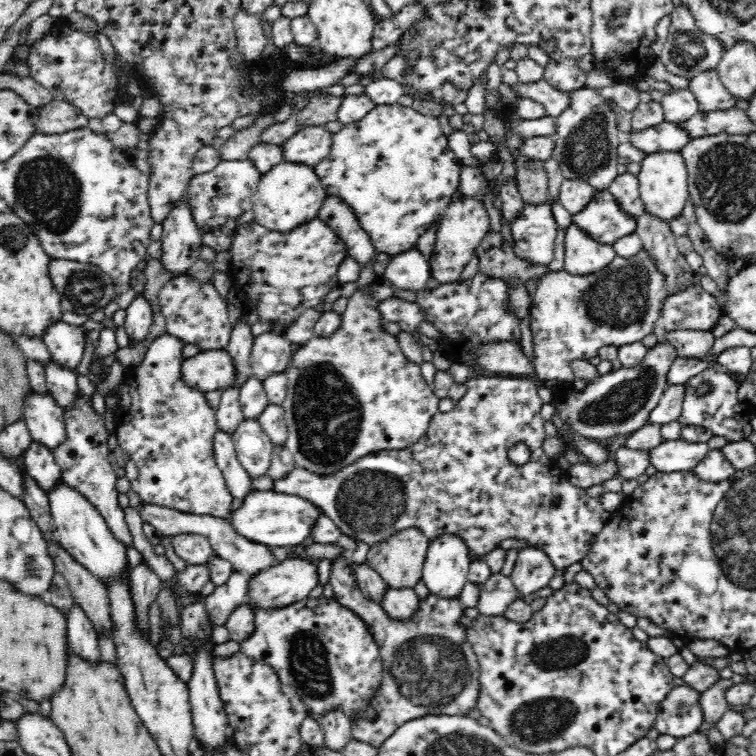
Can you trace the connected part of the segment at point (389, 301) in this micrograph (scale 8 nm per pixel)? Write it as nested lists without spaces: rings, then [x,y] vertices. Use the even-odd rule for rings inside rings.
[[[388,297],[381,300],[377,304],[377,311],[382,320],[394,322],[409,333],[414,332],[416,326],[424,321],[424,312],[421,308],[414,304],[414,301],[408,302],[401,298]]]

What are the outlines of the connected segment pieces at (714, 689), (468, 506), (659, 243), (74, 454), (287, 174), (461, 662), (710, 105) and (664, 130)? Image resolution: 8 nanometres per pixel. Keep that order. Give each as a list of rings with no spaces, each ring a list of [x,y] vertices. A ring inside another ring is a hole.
[[[719,679],[710,689],[700,694],[700,706],[703,710],[703,721],[697,730],[702,736],[708,736],[710,730],[717,726],[729,707],[725,696],[727,691],[735,686],[732,680]]]
[[[529,375],[521,377],[478,377],[469,379],[464,385],[466,392],[464,396],[456,404],[456,408],[450,412],[439,412],[434,415],[428,423],[426,434],[412,444],[410,448],[400,449],[399,451],[380,451],[372,453],[368,456],[363,456],[350,464],[344,465],[344,468],[336,470],[335,473],[321,475],[316,472],[310,472],[308,469],[296,467],[286,478],[282,480],[274,480],[273,491],[289,494],[290,496],[299,496],[308,502],[311,502],[321,512],[327,516],[339,528],[341,534],[352,538],[356,543],[363,542],[368,546],[376,546],[384,540],[388,540],[400,530],[406,528],[417,528],[427,539],[428,542],[434,542],[440,536],[459,536],[460,540],[464,541],[466,548],[472,555],[480,556],[488,554],[495,548],[499,547],[499,542],[507,538],[522,541],[531,547],[540,547],[544,551],[556,568],[566,568],[574,562],[581,561],[592,546],[596,535],[602,530],[605,525],[602,521],[602,512],[605,510],[601,502],[596,498],[589,496],[585,489],[577,487],[569,482],[569,477],[566,475],[566,469],[556,463],[556,458],[546,456],[541,449],[542,439],[546,436],[543,427],[543,418],[540,416],[542,406],[541,399],[536,393],[539,381],[532,379]],[[516,444],[525,444],[530,451],[528,462],[517,465],[514,464],[508,456],[508,450]]]
[[[645,212],[636,223],[635,233],[641,238],[643,250],[664,275],[667,297],[688,290],[688,286],[700,285],[702,276],[688,265],[686,256],[678,252],[676,237],[668,222],[652,218]]]
[[[79,394],[77,408],[64,414],[64,422],[68,438],[60,448],[53,451],[56,462],[62,469],[63,484],[79,492],[90,504],[93,504],[98,512],[105,518],[114,536],[127,548],[134,548],[132,533],[128,528],[124,509],[118,499],[116,480],[118,476],[108,461],[110,450],[107,445],[107,433],[103,420],[92,408],[92,400],[86,400]]]
[[[288,162],[278,164],[270,172],[264,174],[257,187],[254,188],[253,220],[272,232],[282,233],[290,232],[314,220],[328,198],[319,180],[312,167]]]
[[[337,554],[331,560],[329,583],[333,588],[333,596],[340,604],[346,606],[371,628],[372,635],[378,644],[384,679],[376,698],[372,700],[372,707],[376,709],[376,716],[370,720],[352,720],[351,733],[353,739],[370,744],[376,749],[388,740],[392,733],[408,720],[419,719],[426,715],[465,715],[468,708],[474,708],[475,700],[480,692],[480,671],[476,655],[472,653],[472,647],[466,643],[466,628],[458,623],[464,609],[460,608],[457,600],[444,600],[429,594],[425,602],[421,602],[421,610],[412,621],[398,622],[388,617],[388,614],[371,600],[368,600],[360,590],[354,567],[350,565],[350,558],[345,554]]]
[[[716,70],[700,72],[689,81],[687,89],[694,95],[698,103],[699,112],[716,112],[728,110],[737,102],[732,94],[720,82]]]
[[[662,121],[656,127],[631,134],[631,144],[646,154],[681,153],[693,140],[692,134],[681,124]]]

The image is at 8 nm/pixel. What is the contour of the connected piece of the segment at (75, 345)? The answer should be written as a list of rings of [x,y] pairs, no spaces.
[[[58,321],[45,330],[42,339],[53,362],[72,371],[78,368],[86,348],[85,331],[81,326]]]

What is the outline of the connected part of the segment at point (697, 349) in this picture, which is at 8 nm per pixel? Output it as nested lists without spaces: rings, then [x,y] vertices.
[[[678,330],[666,332],[667,340],[676,347],[678,356],[688,358],[702,358],[714,342],[711,330]]]

